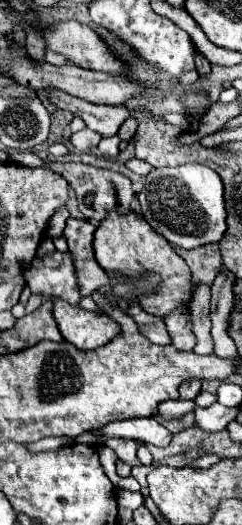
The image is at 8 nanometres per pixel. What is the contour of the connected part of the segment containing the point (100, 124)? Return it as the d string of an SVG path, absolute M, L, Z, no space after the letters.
M48 88L46 94L48 94L48 100L52 106L74 112L74 116L80 116L90 130L96 130L102 136L116 134L118 128L122 126L122 122L130 116L130 110L126 106L90 104L90 102L84 102L82 98L74 98L56 88Z

